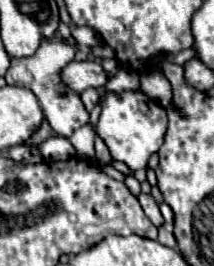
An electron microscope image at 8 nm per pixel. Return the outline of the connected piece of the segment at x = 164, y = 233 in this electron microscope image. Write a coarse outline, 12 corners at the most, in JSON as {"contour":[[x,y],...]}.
{"contour":[[168,225],[158,227],[158,241],[176,247],[176,239]]}

